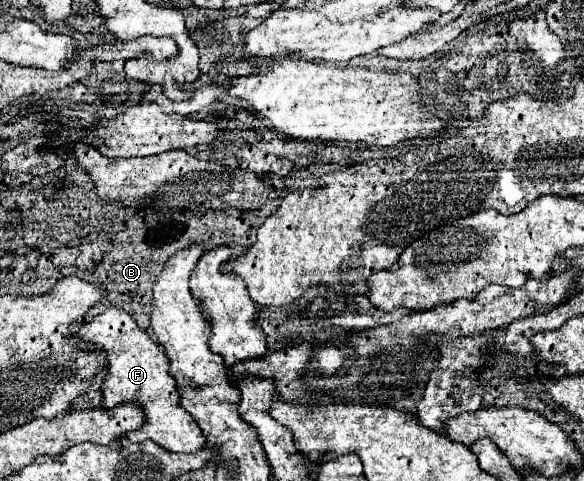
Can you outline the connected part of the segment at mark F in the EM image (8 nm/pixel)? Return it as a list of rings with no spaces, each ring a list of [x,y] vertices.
[[[110,307],[96,315],[90,323],[84,323],[78,337],[96,343],[108,353],[108,375],[102,385],[104,407],[116,407],[120,403],[140,403],[144,409],[144,427],[126,433],[134,443],[152,439],[160,447],[174,453],[196,453],[206,445],[200,427],[194,423],[190,413],[180,407],[180,393],[174,377],[168,373],[168,357],[160,345],[156,345],[146,331],[142,331],[130,313],[118,307]]]

